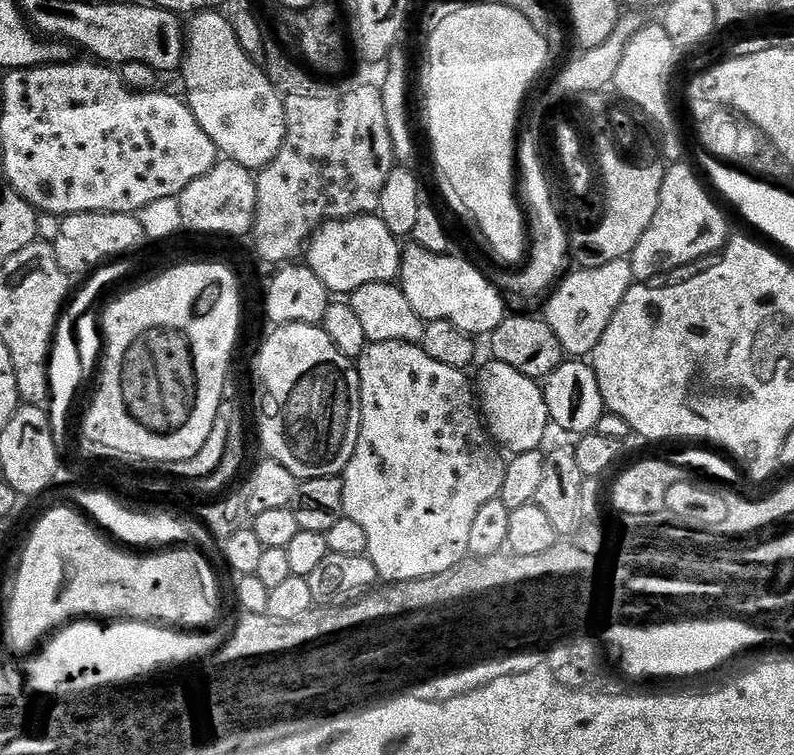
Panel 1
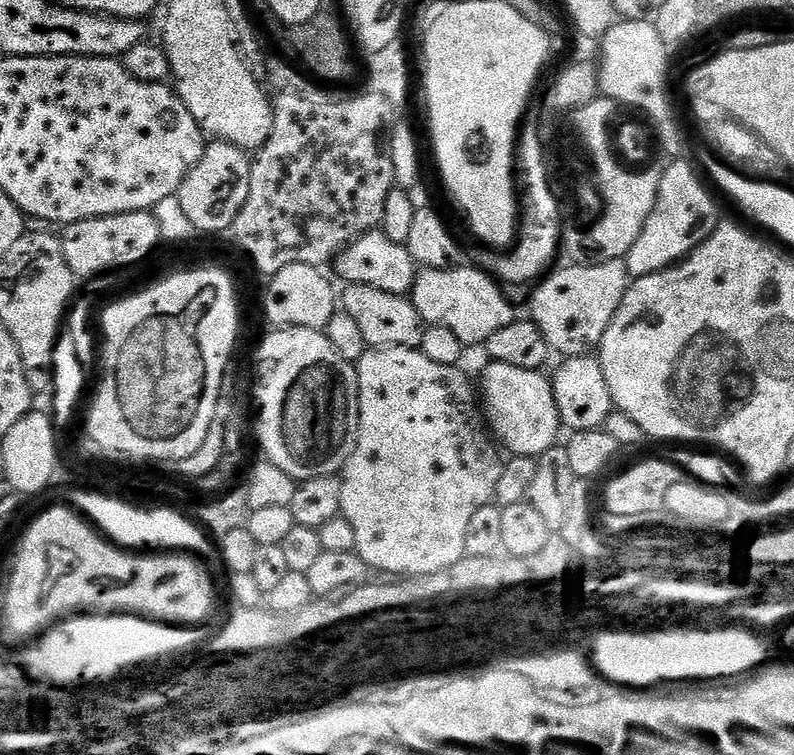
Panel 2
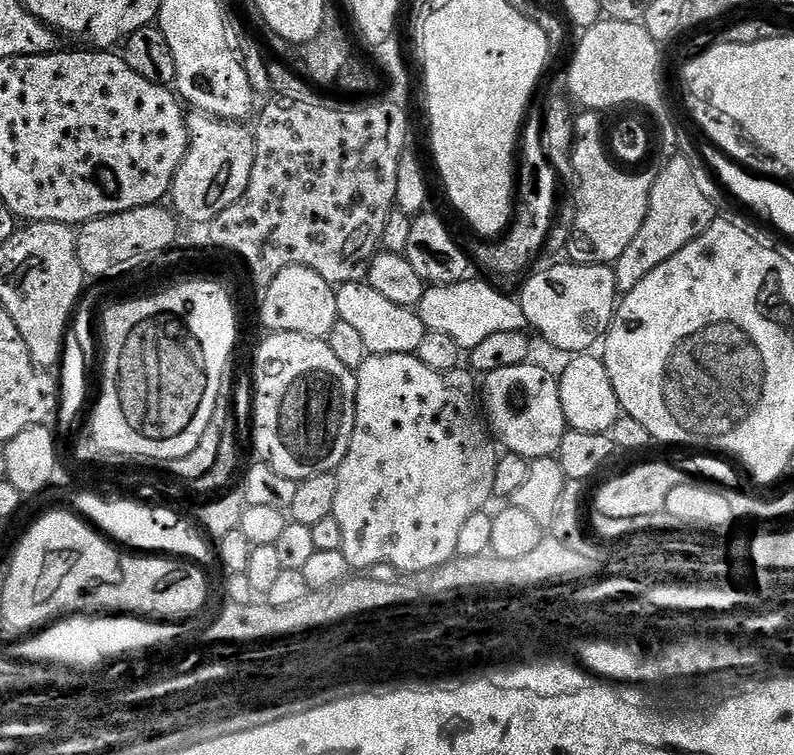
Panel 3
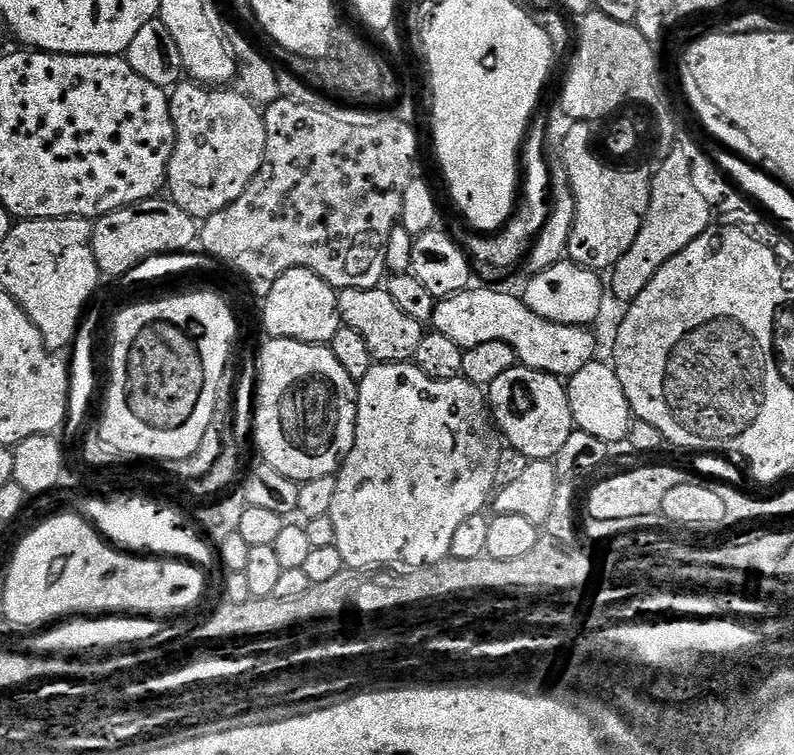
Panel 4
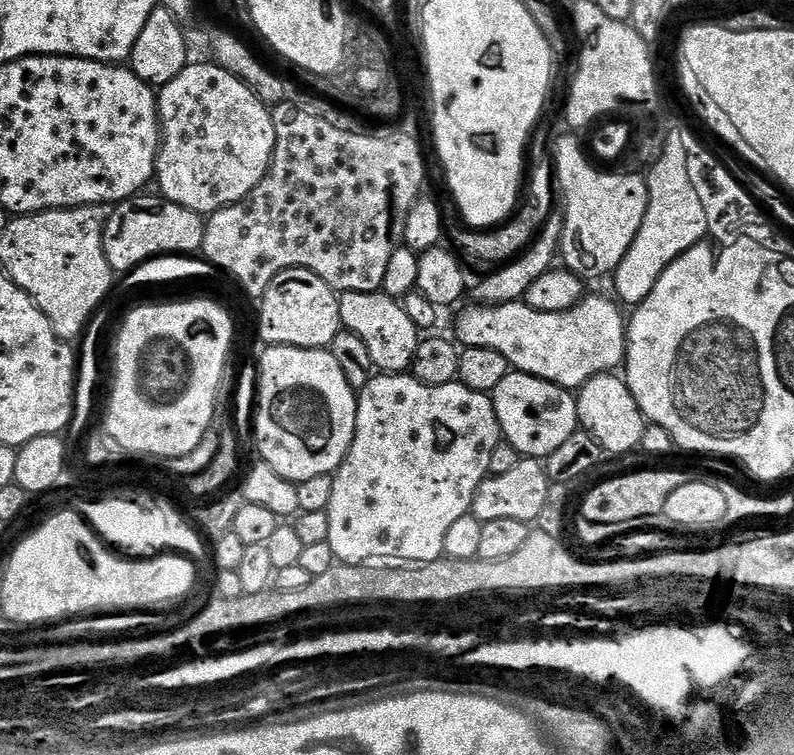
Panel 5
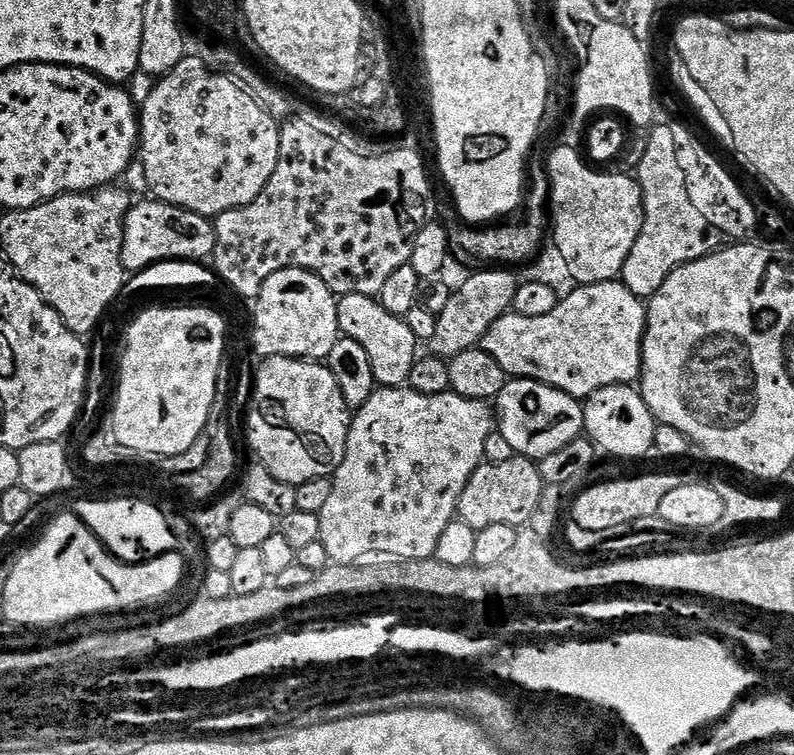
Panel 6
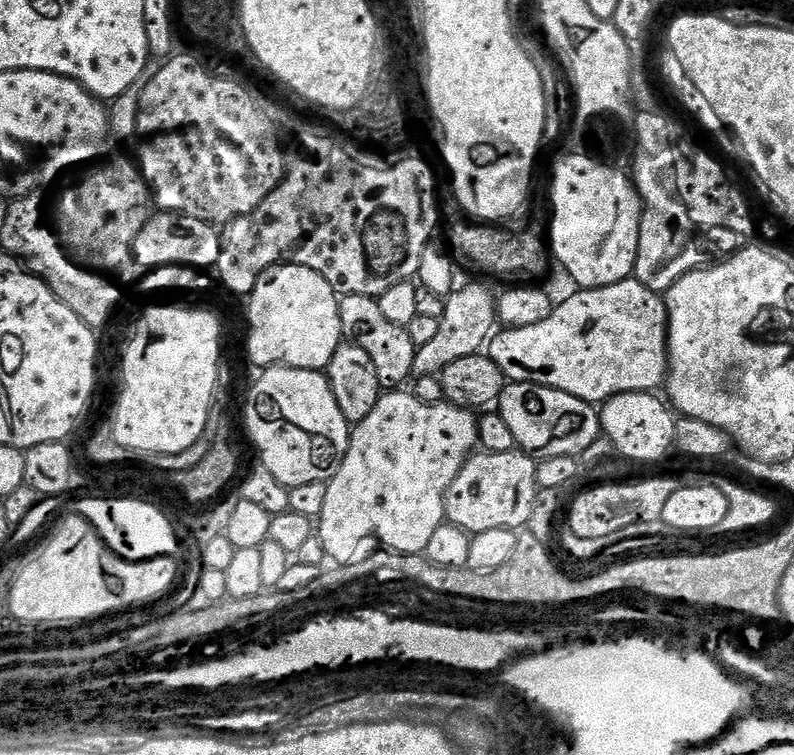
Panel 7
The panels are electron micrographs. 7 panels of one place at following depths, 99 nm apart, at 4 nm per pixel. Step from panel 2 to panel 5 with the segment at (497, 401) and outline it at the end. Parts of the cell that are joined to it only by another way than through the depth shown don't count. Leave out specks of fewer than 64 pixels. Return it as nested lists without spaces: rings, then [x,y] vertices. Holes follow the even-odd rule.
[[[510,370],[490,395],[503,439],[513,444],[521,457],[546,458],[578,430],[575,395],[549,380]]]

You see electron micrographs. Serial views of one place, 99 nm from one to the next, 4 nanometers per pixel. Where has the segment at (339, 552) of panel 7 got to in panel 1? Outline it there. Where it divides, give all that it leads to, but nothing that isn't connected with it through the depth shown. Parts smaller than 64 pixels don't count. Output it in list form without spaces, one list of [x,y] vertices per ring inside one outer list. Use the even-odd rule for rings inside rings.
[[[378,342],[369,344],[358,358],[360,369],[360,429],[358,430],[358,446],[354,446],[354,454],[344,468],[342,479],[342,502],[344,514],[366,534],[368,559],[374,562],[376,575],[381,581],[397,584],[410,582],[418,578],[426,578],[434,574],[442,574],[451,568],[465,563],[470,546],[470,529],[478,510],[486,506],[486,502],[497,499],[502,490],[502,482],[506,478],[506,460],[501,449],[494,443],[487,427],[482,423],[478,411],[478,400],[474,395],[474,384],[464,377],[465,373],[454,366],[446,366],[446,362],[434,362],[430,354],[426,354],[420,344],[406,342]]]

